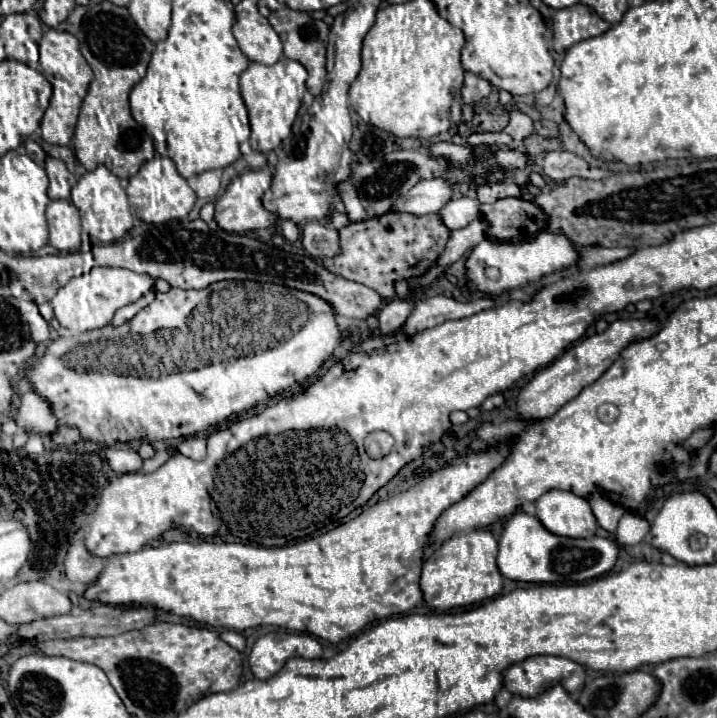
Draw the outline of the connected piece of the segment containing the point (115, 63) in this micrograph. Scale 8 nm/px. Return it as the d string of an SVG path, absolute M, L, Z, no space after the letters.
M111 1L89 5L77 39L81 41L81 53L95 77L83 99L75 127L75 155L87 171L105 165L119 179L129 179L145 161L155 157L151 137L139 129L129 111L129 91L143 79L155 45L135 25L127 7L117 7Z

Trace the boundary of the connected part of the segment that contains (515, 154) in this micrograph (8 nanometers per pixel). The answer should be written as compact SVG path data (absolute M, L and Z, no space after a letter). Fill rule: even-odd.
M493 149L493 157L495 161L501 165L501 167L523 167L525 163L531 163L531 161L523 161L523 155L519 151L503 151L503 149Z

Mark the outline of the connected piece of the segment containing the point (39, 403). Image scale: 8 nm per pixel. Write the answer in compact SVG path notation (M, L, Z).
M27 391L21 397L15 421L19 427L27 427L33 433L45 435L57 431L57 417L53 413L53 405L49 405L49 401L45 401L45 397L37 395L35 391Z

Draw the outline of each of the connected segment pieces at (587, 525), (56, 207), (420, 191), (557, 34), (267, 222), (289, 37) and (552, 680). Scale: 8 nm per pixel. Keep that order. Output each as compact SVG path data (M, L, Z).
M549 491L535 501L537 517L551 533L563 537L593 537L597 519L585 497L571 491Z
M57 199L47 205L49 243L59 251L79 251L81 217L71 199Z
M429 179L419 181L409 193L397 197L391 205L391 211L399 213L413 213L413 215L427 215L437 213L453 195L453 189L443 179Z
M571 5L569 9L559 9L553 19L553 47L555 51L565 51L571 45L601 35L611 27L587 5Z
M247 171L243 175L237 175L235 179L231 179L225 193L215 203L217 225L221 229L225 229L227 233L245 233L245 231L273 227L275 217L261 203L261 197L263 197L265 189L269 187L269 183L271 183L271 175L265 175L263 171Z
M283 7L281 11L271 11L269 23L273 25L273 29L277 31L277 35L283 43L285 57L299 61L307 69L307 73L309 73L307 91L311 95L319 95L323 89L323 83L325 83L325 43L327 43L329 27L321 19L313 19L305 11L295 11L289 7Z
M537 655L511 665L503 673L503 683L519 697L535 697L559 683L573 695L585 687L585 677L585 669L567 657Z

